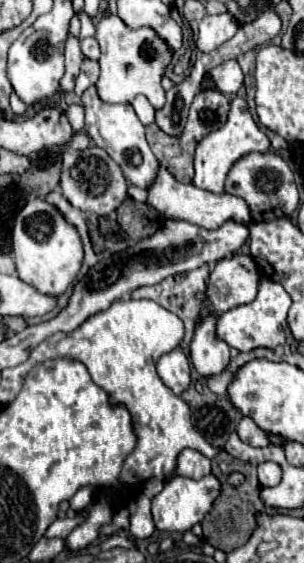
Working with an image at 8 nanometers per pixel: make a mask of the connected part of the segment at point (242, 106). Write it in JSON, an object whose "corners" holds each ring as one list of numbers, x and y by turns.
{"corners":[[236,97,230,105,230,115,228,115,226,125,222,129,210,133,208,137,204,137,198,143,196,157,194,157,194,167,196,167,194,185,200,189,206,189,210,193,222,193,226,175,228,175,228,171,236,159,240,159,246,153,252,153,252,151,268,151,268,149,270,149,270,141,268,141,266,133,262,133,258,129,256,121,252,119,248,103,240,97]]}

